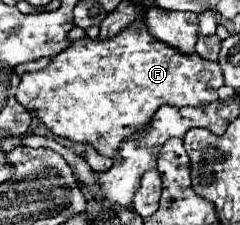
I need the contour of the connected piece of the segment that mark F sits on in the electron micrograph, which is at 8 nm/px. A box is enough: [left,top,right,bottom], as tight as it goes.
[17,21,223,157]

